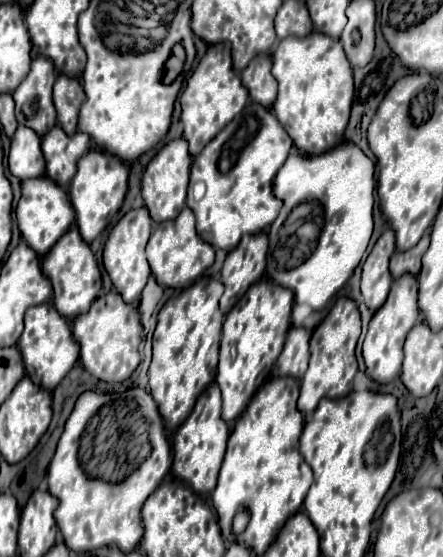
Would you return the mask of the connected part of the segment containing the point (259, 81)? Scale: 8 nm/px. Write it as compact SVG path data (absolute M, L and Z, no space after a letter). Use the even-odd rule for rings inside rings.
M268 55L256 57L244 71L242 71L242 85L248 89L250 99L254 103L262 103L264 107L272 107L278 87L276 79L270 73L272 61Z

